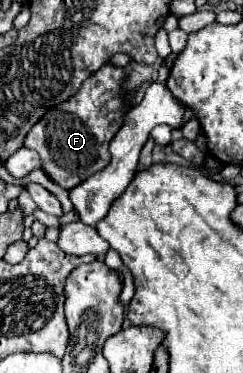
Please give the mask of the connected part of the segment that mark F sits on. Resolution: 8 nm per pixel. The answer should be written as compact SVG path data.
M101 67L89 79L85 79L75 97L61 103L61 113L45 113L27 133L25 147L39 153L43 171L63 189L73 189L111 161L111 155L107 151L109 141L123 125L123 117L129 111L129 105L125 105L121 97L123 77L125 73L121 67Z

